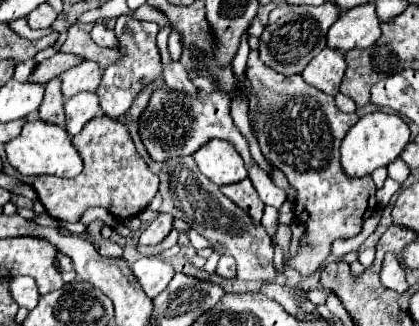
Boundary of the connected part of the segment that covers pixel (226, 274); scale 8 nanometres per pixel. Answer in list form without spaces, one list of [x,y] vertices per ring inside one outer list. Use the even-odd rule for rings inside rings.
[[[222,255],[220,261],[218,261],[218,267],[216,267],[216,275],[222,277],[222,279],[234,279],[236,277],[236,263],[232,257],[228,255]]]

